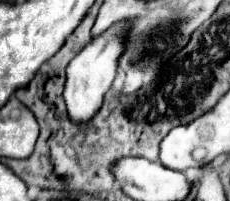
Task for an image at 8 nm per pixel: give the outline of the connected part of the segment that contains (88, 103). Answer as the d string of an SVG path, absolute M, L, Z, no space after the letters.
M121 20L121 24L113 24L109 32L95 36L67 66L67 84L65 84L65 104L69 110L71 120L75 122L85 122L89 120L101 106L103 94L109 90L117 68L119 68L119 58L127 50L127 36L131 30L131 22Z

